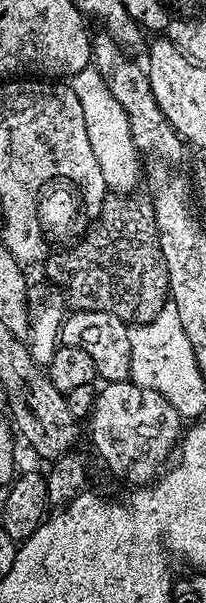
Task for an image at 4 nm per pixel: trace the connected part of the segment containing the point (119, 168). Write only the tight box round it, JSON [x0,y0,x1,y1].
[72,66,144,193]

